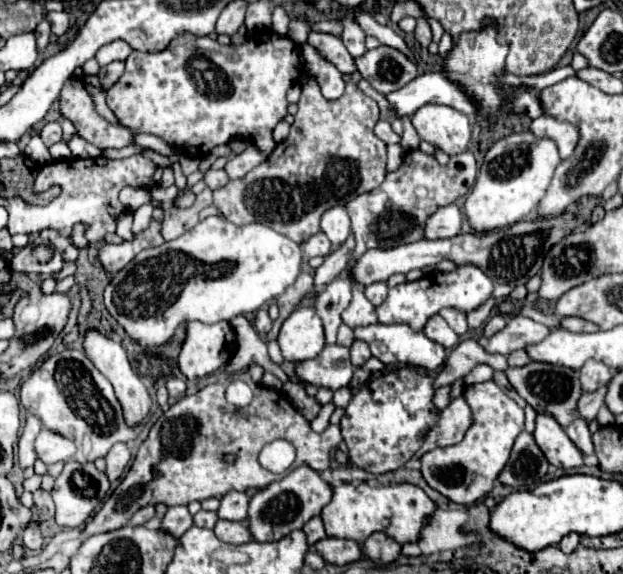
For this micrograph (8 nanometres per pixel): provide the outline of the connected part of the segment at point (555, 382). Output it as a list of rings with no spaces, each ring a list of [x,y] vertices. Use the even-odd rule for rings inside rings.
[[[528,363],[524,367],[508,367],[506,369],[506,377],[510,381],[510,385],[518,391],[518,395],[532,405],[538,413],[550,413],[564,429],[570,425],[570,421],[574,419],[574,407],[576,401],[582,395],[582,387],[580,387],[580,379],[576,375],[574,369],[566,369],[566,367],[558,367],[558,365],[550,365],[550,363]]]

